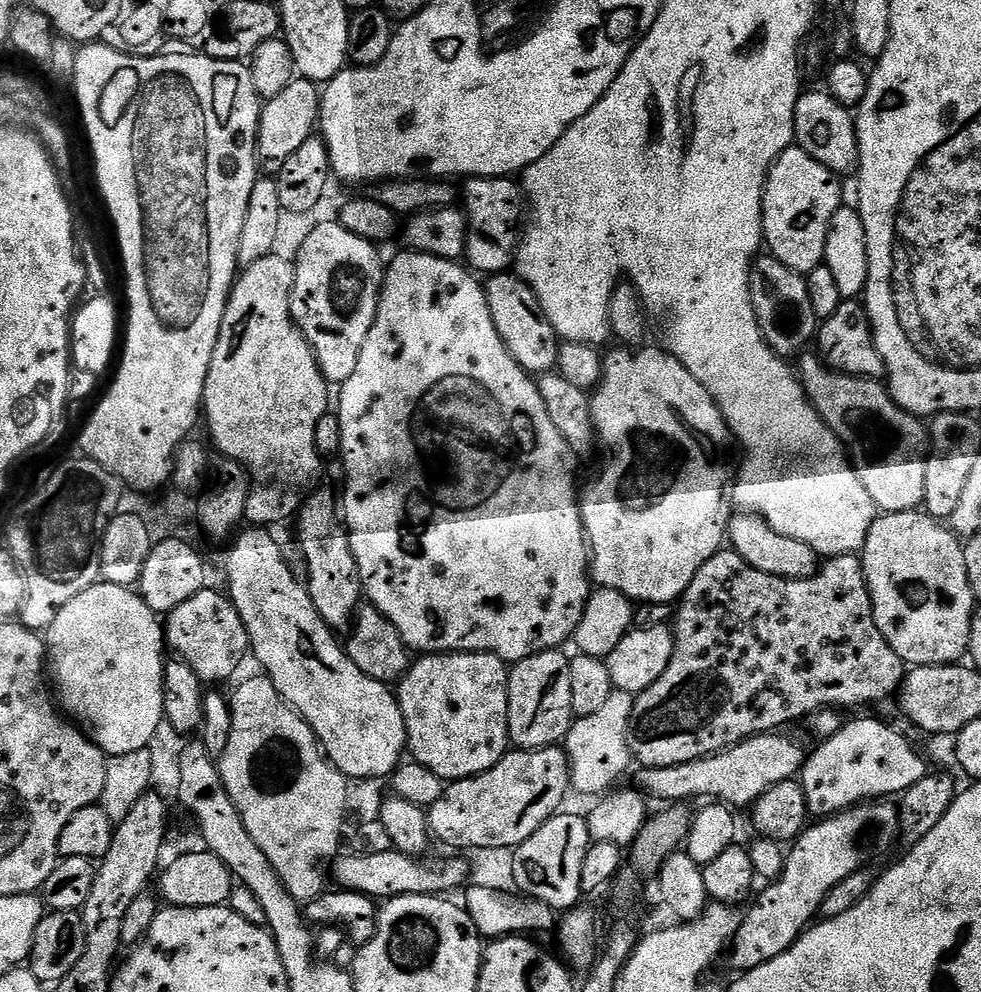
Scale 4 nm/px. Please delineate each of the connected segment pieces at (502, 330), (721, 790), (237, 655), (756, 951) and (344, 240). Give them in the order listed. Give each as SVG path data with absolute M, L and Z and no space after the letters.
M511 271L489 275L486 291L494 326L514 362L518 362L518 366L529 374L553 371L559 362L562 341L549 322L548 315L542 310L542 302L536 291L521 276Z
M765 732L752 736L749 740L741 740L739 744L733 744L725 751L678 766L641 767L636 776L635 787L653 801L688 802L684 800L692 800L695 796L708 796L704 798L711 798L736 810L744 807L747 809L755 804L758 797L766 794L766 790L793 779L804 767L806 748L790 737L780 735L784 734Z
M206 586L194 598L186 598L182 606L167 613L163 625L167 647L172 648L179 659L185 660L198 674L205 685L216 686L219 680L228 680L240 668L240 663L250 652L246 626L232 605L231 599L223 591L215 592L212 586Z
M888 798L855 804L844 812L837 812L834 816L826 816L809 823L789 847L793 848L787 849L780 876L767 885L768 889L760 897L755 897L756 905L748 913L743 913L740 925L736 927L736 937L730 945L730 956L732 952L732 964L737 968L737 973L749 972L751 968L757 968L760 964L778 958L778 954L792 947L800 939L800 935L817 919L818 913L824 907L826 894L834 890L834 886L850 878L850 874L867 869L867 864L875 856L882 855L891 846L892 839L900 835L900 810Z
M335 219L320 224L300 244L300 253L294 256L296 277L292 287L292 321L300 328L300 332L308 339L329 385L339 386L354 374L358 367L358 354L362 354L362 342L366 342L366 334L370 334L370 326L374 326L374 318L380 305L380 290L384 286L385 261L380 261L377 245L366 238L358 238L358 234L350 234Z

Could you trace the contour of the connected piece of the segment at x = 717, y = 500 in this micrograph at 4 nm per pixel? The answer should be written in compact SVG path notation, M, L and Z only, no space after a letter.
M645 346L639 350L607 353L603 357L603 376L591 393L590 399L592 421L596 427L598 444L601 449L605 448L608 451L608 457L605 458L604 465L601 466L600 473L596 476L596 481L585 492L583 489L579 501L580 517L584 523L584 534L588 537L590 549L591 579L599 587L618 590L633 602L641 600L644 604L669 604L672 606L683 596L690 586L690 582L694 582L694 574L698 574L698 570L702 570L704 563L715 552L721 551L722 545L725 543L730 519L726 493L729 491L730 481L734 476L734 468L731 468L732 460L728 457L732 448L728 443L733 443L734 433L716 405L716 398L708 393L706 386L702 386L702 382L698 382L698 378L694 378L694 374L690 374L690 370L686 370L686 366L682 362L678 362L678 358L673 356L671 351L661 348Z

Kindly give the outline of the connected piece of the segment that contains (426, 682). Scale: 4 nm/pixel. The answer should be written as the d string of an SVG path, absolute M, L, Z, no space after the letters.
M489 652L424 654L398 681L398 699L408 735L407 751L415 763L426 766L445 782L465 780L490 770L509 751L509 665Z

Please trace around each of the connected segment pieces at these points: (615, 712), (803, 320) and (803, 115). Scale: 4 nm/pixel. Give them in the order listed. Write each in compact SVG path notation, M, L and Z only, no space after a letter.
M612 691L610 698L595 714L573 719L572 729L562 741L564 752L568 756L570 788L573 793L600 798L624 776L628 764L633 763L632 752L628 748L628 719L632 716L631 692Z
M764 254L755 261L752 273L752 301L764 340L781 358L799 357L808 343L818 336L818 321L810 302L808 281L790 266L782 266L778 258Z
M826 90L820 92L801 91L796 109L794 110L794 130L796 131L795 143L810 158L822 162L831 172L857 171L860 162L860 147L856 137L856 122L853 113L843 108Z

